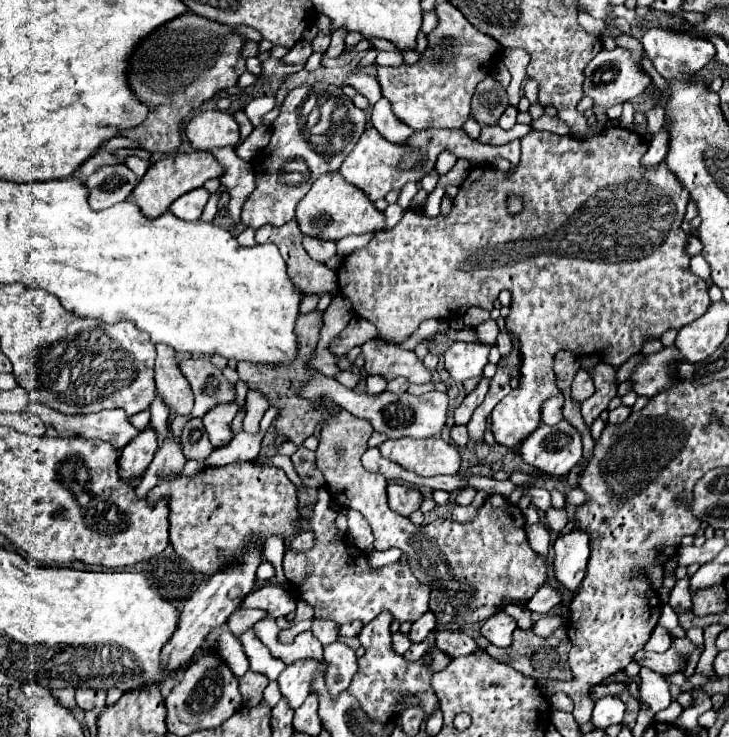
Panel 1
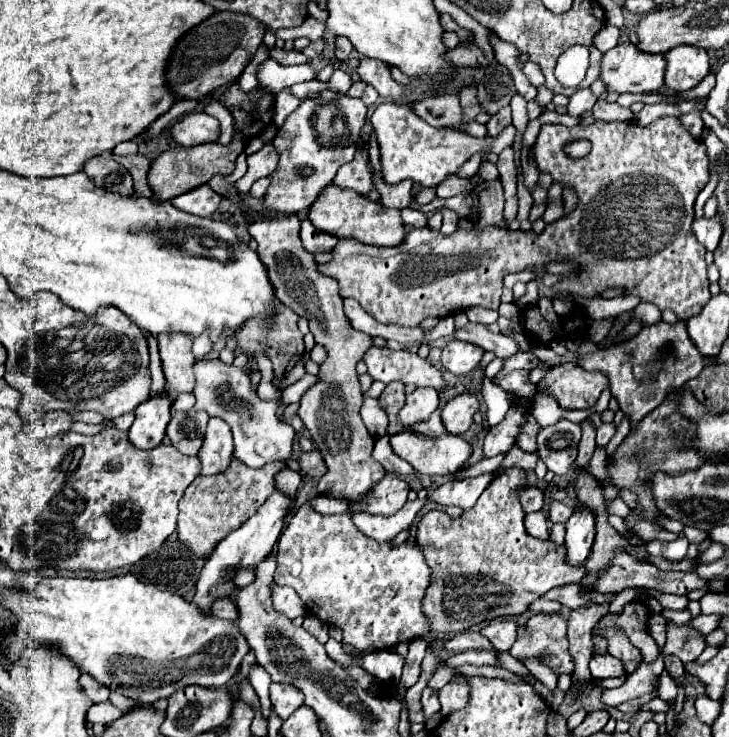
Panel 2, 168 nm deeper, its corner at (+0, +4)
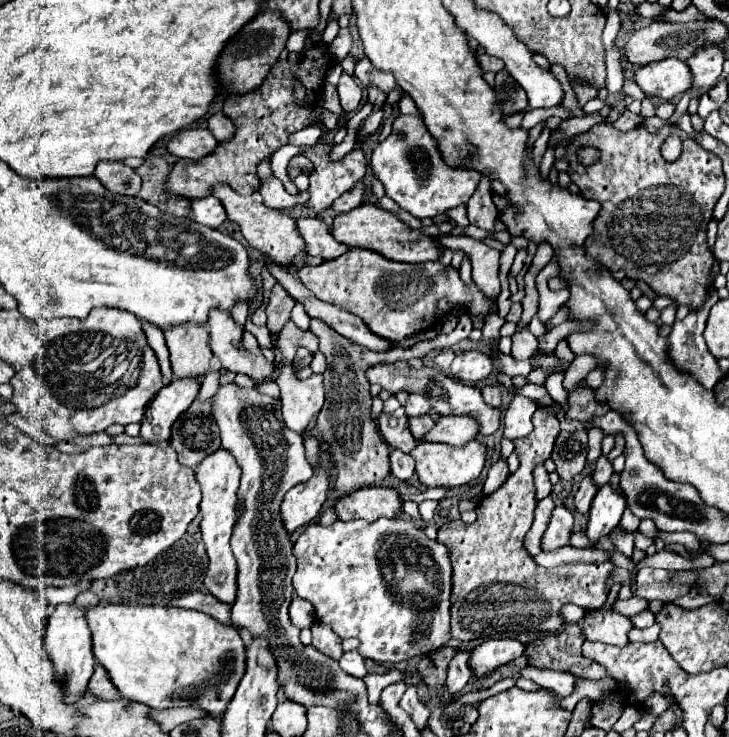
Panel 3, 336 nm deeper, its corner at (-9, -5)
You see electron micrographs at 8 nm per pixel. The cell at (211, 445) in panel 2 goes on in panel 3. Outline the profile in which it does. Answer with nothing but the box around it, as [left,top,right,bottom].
[196,448,240,604]

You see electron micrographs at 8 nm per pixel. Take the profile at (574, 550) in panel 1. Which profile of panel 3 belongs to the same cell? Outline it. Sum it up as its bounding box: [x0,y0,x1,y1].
[586,484,626,544]

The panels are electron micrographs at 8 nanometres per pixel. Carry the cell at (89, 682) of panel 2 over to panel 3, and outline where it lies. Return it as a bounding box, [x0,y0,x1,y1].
[88,664,120,700]

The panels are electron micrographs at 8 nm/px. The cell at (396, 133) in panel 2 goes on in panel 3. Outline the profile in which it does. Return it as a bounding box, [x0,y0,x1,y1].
[370,116,482,218]

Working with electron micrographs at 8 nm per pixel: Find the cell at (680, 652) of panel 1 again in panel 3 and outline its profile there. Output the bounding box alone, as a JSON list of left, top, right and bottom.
[582,594,632,648]

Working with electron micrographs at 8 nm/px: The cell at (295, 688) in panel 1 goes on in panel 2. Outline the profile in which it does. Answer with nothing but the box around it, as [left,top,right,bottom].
[271,683,303,719]

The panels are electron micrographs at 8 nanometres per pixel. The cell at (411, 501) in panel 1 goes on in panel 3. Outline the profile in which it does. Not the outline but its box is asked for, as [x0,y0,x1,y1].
[334,486,402,522]

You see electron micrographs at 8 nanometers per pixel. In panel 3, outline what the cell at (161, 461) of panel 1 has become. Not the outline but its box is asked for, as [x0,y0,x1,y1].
[198,372,218,400]

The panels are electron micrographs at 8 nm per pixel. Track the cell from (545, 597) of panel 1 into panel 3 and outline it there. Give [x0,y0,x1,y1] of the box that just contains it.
[612,596,648,616]

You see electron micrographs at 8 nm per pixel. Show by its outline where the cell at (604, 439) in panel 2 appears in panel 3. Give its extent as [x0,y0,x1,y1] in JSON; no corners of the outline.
[592,456,614,486]

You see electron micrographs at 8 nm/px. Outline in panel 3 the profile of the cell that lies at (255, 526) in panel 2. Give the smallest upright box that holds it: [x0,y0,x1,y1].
[280,446,328,532]

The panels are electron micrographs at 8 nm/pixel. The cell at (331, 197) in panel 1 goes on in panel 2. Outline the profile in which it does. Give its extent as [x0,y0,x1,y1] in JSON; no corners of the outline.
[307,185,405,247]

